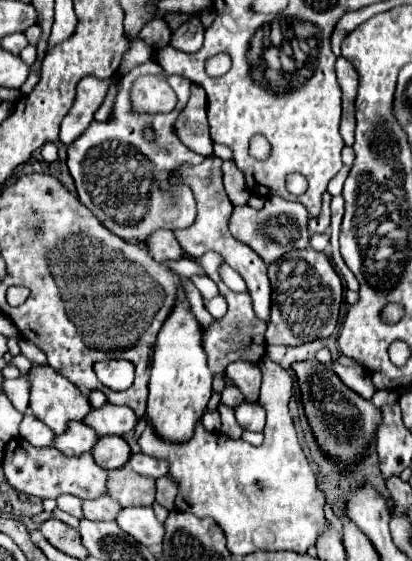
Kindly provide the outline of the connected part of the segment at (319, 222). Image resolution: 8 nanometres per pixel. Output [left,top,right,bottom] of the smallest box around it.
[310,192,332,234]

